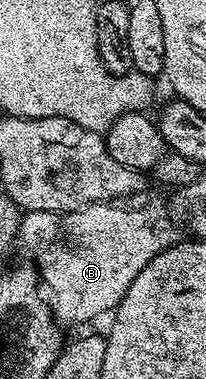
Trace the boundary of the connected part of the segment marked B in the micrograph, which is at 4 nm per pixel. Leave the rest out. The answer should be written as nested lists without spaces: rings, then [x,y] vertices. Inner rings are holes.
[[[106,202],[88,204],[70,212],[27,212],[21,217],[19,244],[25,247],[39,273],[40,283],[53,295],[52,315],[56,323],[85,324],[104,312],[112,313],[124,300],[131,282],[159,254],[163,254],[178,239],[177,228],[165,208],[157,204],[133,204],[137,202]]]

